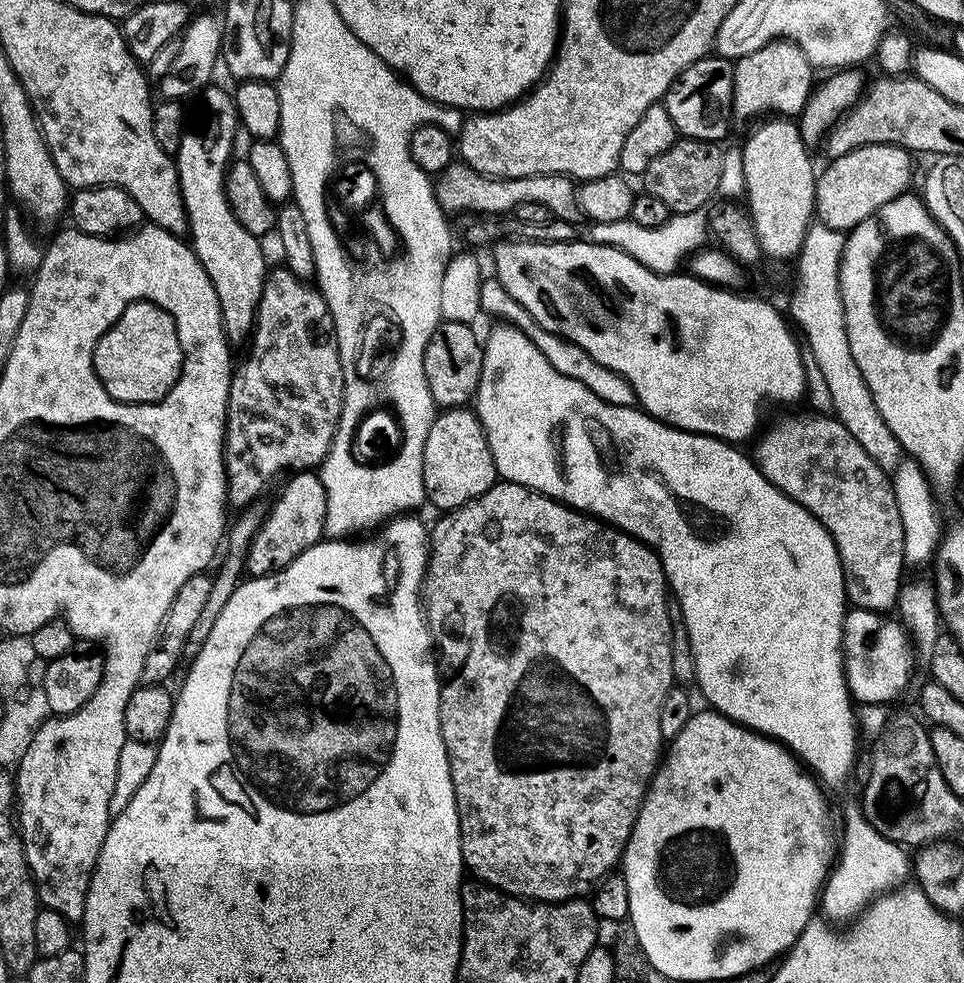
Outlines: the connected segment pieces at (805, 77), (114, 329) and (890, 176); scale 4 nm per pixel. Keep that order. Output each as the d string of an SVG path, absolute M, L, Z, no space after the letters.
M772 40L754 50L754 54L746 54L734 64L733 121L755 121L769 114L780 118L799 117L814 91L812 75L814 69L806 54L802 54L802 50L790 40Z
M148 300L132 303L95 344L92 365L112 400L152 404L165 398L182 370L183 352L172 315Z
M867 144L858 146L841 156L831 157L827 161L828 165L824 169L822 167L819 169L816 177L815 219L839 232L845 234L851 232L853 228L866 222L866 218L870 218L876 215L878 210L882 210L882 206L886 206L886 202L905 195L909 191L908 183L912 180L912 160L914 160L913 153L909 152L907 148L899 148L893 144Z

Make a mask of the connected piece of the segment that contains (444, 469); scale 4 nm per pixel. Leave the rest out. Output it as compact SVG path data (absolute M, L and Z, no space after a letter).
M471 407L437 411L426 434L422 454L422 478L427 503L439 510L451 510L486 494L497 483L496 463L486 438L486 430Z

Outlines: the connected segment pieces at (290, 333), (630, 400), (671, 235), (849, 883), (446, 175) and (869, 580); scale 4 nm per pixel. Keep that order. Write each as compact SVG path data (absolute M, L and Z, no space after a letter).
M286 266L279 267L273 267L264 278L256 322L246 344L248 353L241 364L235 365L229 387L224 466L228 481L227 503L231 507L233 504L236 510L255 505L259 501L256 499L285 474L293 470L312 470L323 464L336 437L344 405L344 367L328 303L315 283L295 276Z
M484 278L480 282L480 310L486 317L497 316L497 321L506 325L512 325L518 330L522 330L522 334L526 334L526 338L530 338L530 342L534 342L534 346L538 346L538 350L542 350L542 354L546 354L546 362L550 362L550 366L554 366L554 370L558 370L562 374L566 374L566 378L582 382L582 386L586 386L598 398L602 398L607 404L617 404L623 408L631 408L637 403L634 390L630 386L630 382L626 382L626 378L622 378L614 370L606 370L606 366L602 366L598 362L594 362L594 358L590 358L590 354L586 354L586 350L582 350L582 346L578 346L574 342L562 339L552 332L545 330L541 324L530 314L530 310L526 310L513 298L506 290L506 286L502 286L502 282L495 278Z
M700 210L688 214L669 215L667 222L660 227L638 226L631 218L612 223L592 224L589 239L595 244L606 244L612 248L622 249L635 261L642 263L651 272L671 275L677 271L676 266L704 241L704 214Z
M859 807L846 809L838 855L822 889L822 912L823 908L825 912L823 915L833 925L847 925L855 921L876 897L901 887L907 881L904 879L907 876L909 879L910 876L910 856L904 852L907 851L896 841L887 840L885 836L879 835L876 827L864 817Z
M454 162L444 172L439 173L434 191L436 201L448 214L468 212L467 214L500 218L503 217L503 212L515 213L516 208L522 206L522 202L538 202L546 206L549 213L558 220L576 222L582 216L577 185L571 176L559 176L556 172L499 180L493 176L478 174L478 170L474 170L469 164Z
M835 415L828 416L788 416L785 420L776 420L772 424L769 432L761 431L756 444L756 456L754 455L754 463L759 468L762 475L774 485L778 490L782 490L782 494L786 494L794 502L798 502L798 506L802 506L806 510L810 510L810 514L814 514L814 518L818 518L818 522L822 522L822 526L830 534L830 538L834 542L834 546L840 555L840 561L844 567L844 584L848 590L848 599L855 607L869 608L871 612L887 613L888 608L892 608L896 604L896 595L901 595L902 582L900 579L904 576L904 568L906 569L906 561L904 558L903 546L903 526L902 518L899 517L899 508L895 502L895 494L892 488L892 481L889 473L878 466L878 462L874 462L874 458L870 458L870 454L866 454L866 450L862 450L862 446L858 446L854 434L850 434L850 430L846 430L846 426L842 426L842 422L837 420Z

